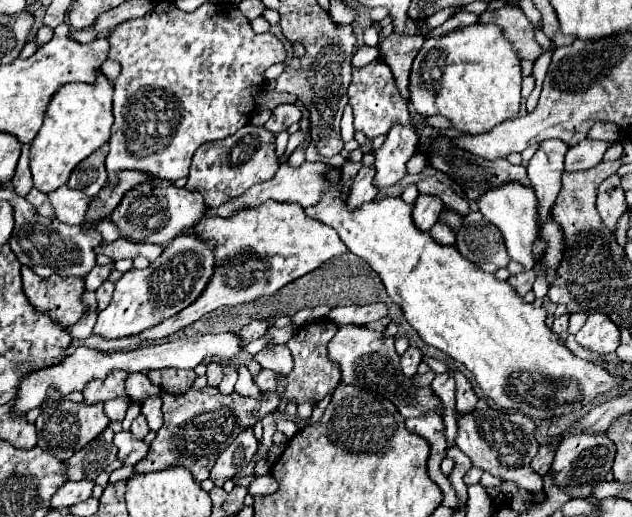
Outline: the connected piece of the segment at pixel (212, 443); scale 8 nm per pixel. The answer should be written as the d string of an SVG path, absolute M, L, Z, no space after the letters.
M204 387L202 391L188 391L182 397L164 395L162 401L164 425L156 433L156 439L150 443L148 455L134 465L134 475L166 469L170 465L182 465L190 469L194 479L204 481L210 475L210 469L220 457L220 453L234 441L236 435L246 427L252 427L256 419L262 419L266 413L278 407L276 395L250 399L240 397L238 393L220 395L214 387Z

